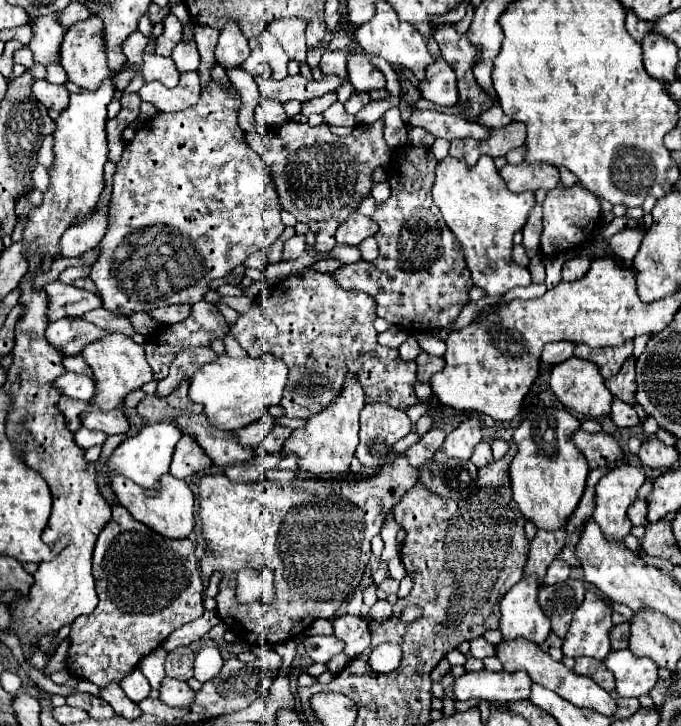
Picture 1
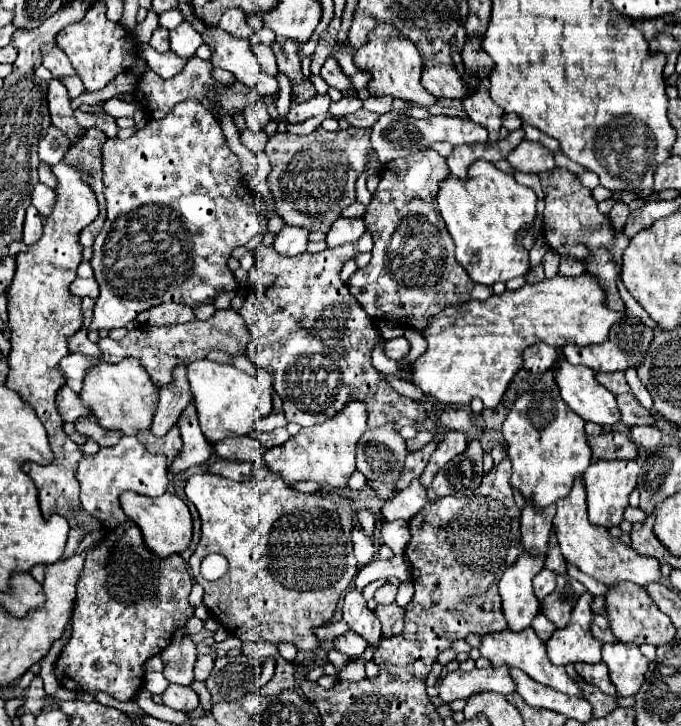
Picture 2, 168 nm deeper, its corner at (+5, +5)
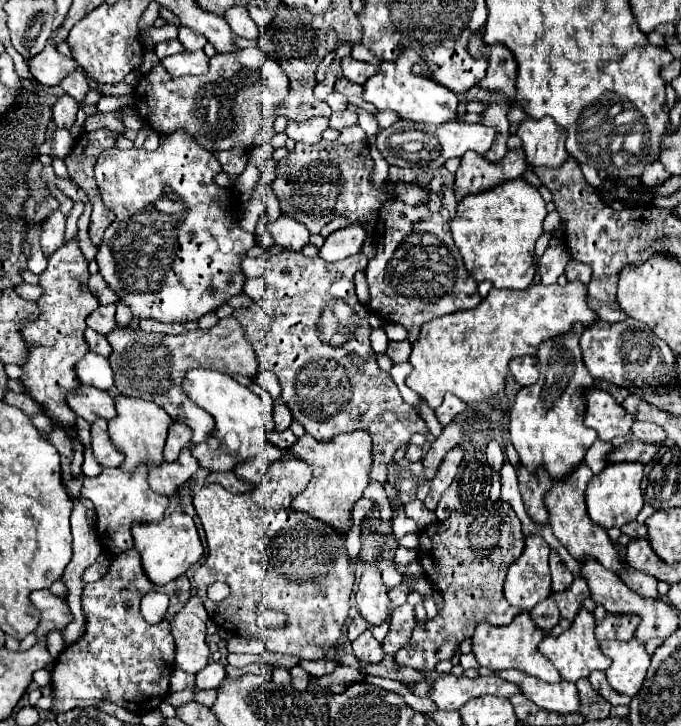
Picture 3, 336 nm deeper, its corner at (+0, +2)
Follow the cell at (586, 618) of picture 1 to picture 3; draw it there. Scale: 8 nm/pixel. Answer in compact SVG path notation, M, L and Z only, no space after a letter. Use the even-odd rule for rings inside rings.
M580 609L580 613L574 617L572 629L568 629L568 633L562 633L558 637L546 635L540 641L538 651L544 653L544 657L552 661L552 665L558 669L562 679L572 681L572 683L576 683L582 677L588 677L592 671L606 671L610 665L608 657L604 657L604 653L600 653L598 641L594 637L594 617L586 609Z

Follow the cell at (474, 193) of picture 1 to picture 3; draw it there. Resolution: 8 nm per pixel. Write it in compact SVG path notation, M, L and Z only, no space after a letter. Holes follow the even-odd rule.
M524 179L506 181L476 197L464 197L464 201L458 203L458 213L450 227L470 277L478 283L490 281L496 289L528 289L538 271L534 245L544 231L544 217L546 203L542 195Z

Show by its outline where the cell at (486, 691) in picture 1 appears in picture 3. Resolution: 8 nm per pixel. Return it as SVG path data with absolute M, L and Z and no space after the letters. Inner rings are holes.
M452 673L440 675L430 687L430 699L436 703L438 709L460 709L468 699L484 697L484 695L498 695L498 697L512 697L520 689L510 681L504 681L496 675L468 679L468 677L454 677Z

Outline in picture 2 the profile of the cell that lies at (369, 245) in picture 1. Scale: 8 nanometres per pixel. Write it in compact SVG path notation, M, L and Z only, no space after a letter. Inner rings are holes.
M365 232L357 242L337 248L327 248L319 254L303 252L299 256L287 258L275 252L273 246L261 248L255 254L255 268L263 274L263 280L257 290L251 290L251 294L245 298L243 308L239 310L241 318L245 320L251 342L247 346L247 356L253 360L255 366L271 366L275 372L275 392L283 400L283 410L289 422L297 422L299 426L313 426L323 422L323 418L329 418L331 414L337 414L339 408L343 408L351 400L361 400L367 404L369 412L369 426L381 426L387 422L395 422L401 416L407 416L411 420L423 422L427 418L427 410L421 402L415 402L411 398L401 396L375 366L371 364L371 352L377 346L381 332L373 326L371 318L365 314L363 306L353 298L353 294L347 290L347 286L341 282L341 262L353 258L361 252L371 252L373 238Z

